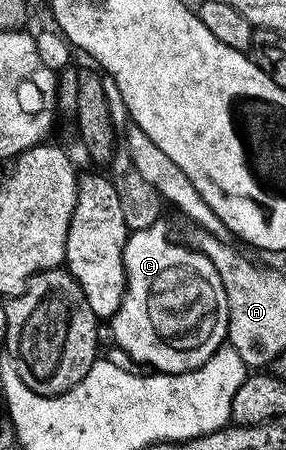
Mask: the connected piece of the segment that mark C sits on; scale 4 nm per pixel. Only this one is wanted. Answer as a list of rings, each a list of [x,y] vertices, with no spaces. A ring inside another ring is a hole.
[[[158,222],[158,223],[157,223],[157,224],[155,224],[155,225],[153,225],[153,226],[151,226],[151,227],[150,227],[150,228],[149,228],[149,229],[139,229],[139,230],[137,230],[137,231],[130,231],[130,233],[129,233],[129,235],[128,235],[128,236],[126,236],[126,238],[125,238],[125,249],[124,249],[124,250],[123,250],[123,258],[122,258],[122,259],[121,259],[121,263],[122,263],[122,264],[124,264],[124,266],[125,266],[125,297],[123,297],[123,298],[122,298],[122,300],[121,300],[121,305],[120,305],[120,306],[119,306],[119,310],[118,310],[118,311],[117,311],[117,312],[115,312],[115,313],[113,313],[113,315],[112,315],[112,317],[111,317],[111,323],[113,323],[113,341],[112,341],[112,343],[113,343],[113,344],[114,344],[114,345],[116,345],[116,347],[119,347],[119,348],[122,348],[122,349],[123,349],[123,351],[126,351],[126,352],[127,352],[127,354],[129,354],[129,355],[130,355],[130,356],[131,356],[131,358],[132,358],[132,359],[133,359],[133,360],[134,360],[134,361],[135,361],[135,362],[136,362],[136,363],[137,363],[137,364],[139,364],[139,365],[140,365],[140,366],[144,366],[144,367],[145,367],[145,368],[146,368],[146,369],[149,369],[149,370],[152,370],[152,371],[153,371],[153,372],[154,372],[154,373],[157,373],[157,374],[176,374],[176,373],[178,373],[178,372],[190,372],[190,371],[191,371],[191,370],[195,370],[195,369],[196,369],[196,368],[198,368],[198,367],[199,367],[199,366],[203,366],[203,362],[207,362],[207,358],[211,358],[211,354],[215,354],[215,353],[216,353],[216,352],[217,352],[217,349],[218,349],[218,348],[220,348],[220,347],[222,347],[222,345],[224,345],[224,344],[225,344],[225,343],[226,343],[226,340],[227,340],[227,337],[228,337],[228,335],[229,335],[229,311],[228,311],[228,310],[227,310],[227,294],[226,294],[226,293],[225,293],[225,291],[224,291],[224,290],[223,290],[223,282],[222,282],[222,281],[221,281],[221,279],[220,279],[220,278],[219,278],[219,270],[215,270],[215,266],[211,266],[211,258],[207,258],[207,257],[206,257],[206,256],[204,256],[204,255],[203,255],[203,253],[201,253],[201,252],[194,252],[194,251],[193,251],[193,249],[192,249],[192,248],[190,248],[190,247],[188,247],[188,246],[186,246],[186,245],[185,245],[185,244],[184,244],[184,243],[181,243],[181,244],[182,244],[182,245],[181,245],[181,244],[176,244],[176,242],[175,242],[175,241],[173,241],[173,240],[169,240],[169,236],[168,236],[168,232],[169,232],[169,228],[168,228],[168,226],[167,226],[167,225],[165,225],[165,222]],[[153,292],[154,292],[154,294],[155,294],[155,295],[157,295],[157,296],[161,296],[161,304],[162,304],[162,306],[163,306],[163,307],[165,307],[165,308],[169,308],[169,307],[170,307],[170,308],[169,308],[169,312],[170,312],[170,313],[169,313],[169,312],[165,312],[165,313],[163,313],[163,314],[162,314],[162,316],[161,316],[161,317],[159,317],[159,318],[158,318],[158,320],[156,320],[156,318],[155,318],[155,317],[153,317]],[[173,300],[182,300],[182,304],[181,304],[181,308],[182,308],[182,310],[183,310],[183,311],[185,311],[185,312],[189,312],[189,311],[193,311],[193,312],[201,312],[201,311],[203,311],[203,310],[204,310],[204,308],[205,308],[205,324],[200,324],[200,322],[199,322],[199,321],[197,321],[197,320],[193,320],[193,321],[191,321],[191,322],[190,322],[190,324],[189,324],[189,320],[188,320],[188,318],[187,318],[187,317],[185,317],[185,316],[180,316],[180,312],[181,312],[181,308],[180,308],[180,306],[179,306],[179,305],[177,305],[177,304],[173,304]]]

